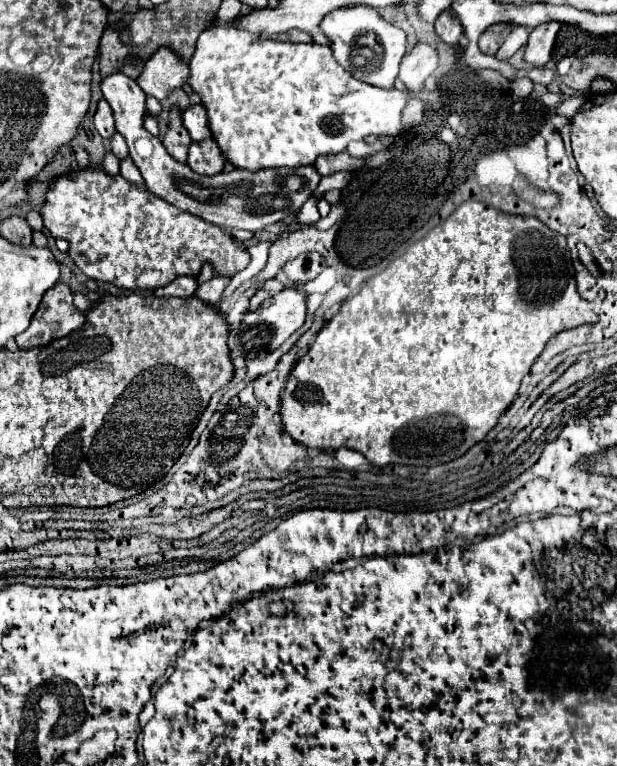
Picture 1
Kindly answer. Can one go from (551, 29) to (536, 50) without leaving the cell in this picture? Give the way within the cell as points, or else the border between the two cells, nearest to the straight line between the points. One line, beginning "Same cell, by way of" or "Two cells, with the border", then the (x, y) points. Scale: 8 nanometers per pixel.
Same cell, by way of (546, 43)

